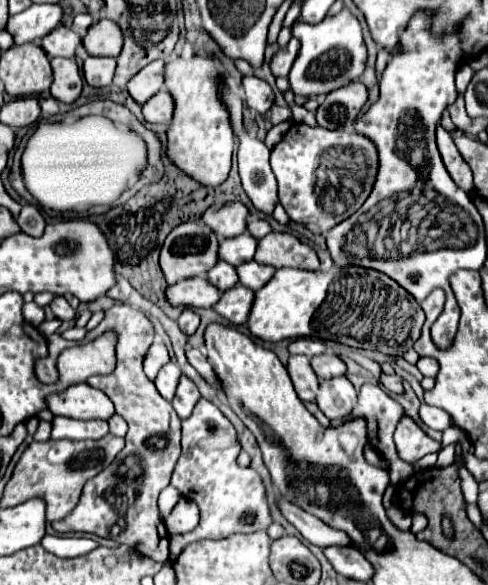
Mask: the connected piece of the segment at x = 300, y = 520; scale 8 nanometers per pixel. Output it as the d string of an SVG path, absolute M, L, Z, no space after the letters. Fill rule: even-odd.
M277 494L277 506L281 514L301 532L305 540L309 540L315 546L351 546L351 540L341 530L329 528L325 522L315 518L313 514L301 510L299 506L287 502L281 494Z

